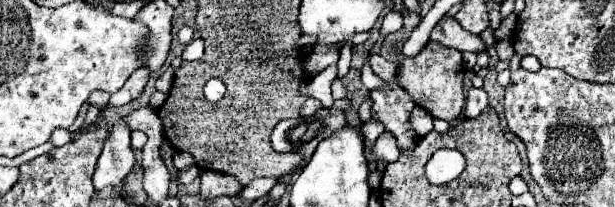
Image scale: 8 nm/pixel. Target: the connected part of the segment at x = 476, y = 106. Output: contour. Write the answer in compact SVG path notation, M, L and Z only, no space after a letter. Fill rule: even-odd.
M472 87L472 89L468 91L464 115L466 115L466 117L478 117L486 107L488 107L488 95L486 95L486 91Z

